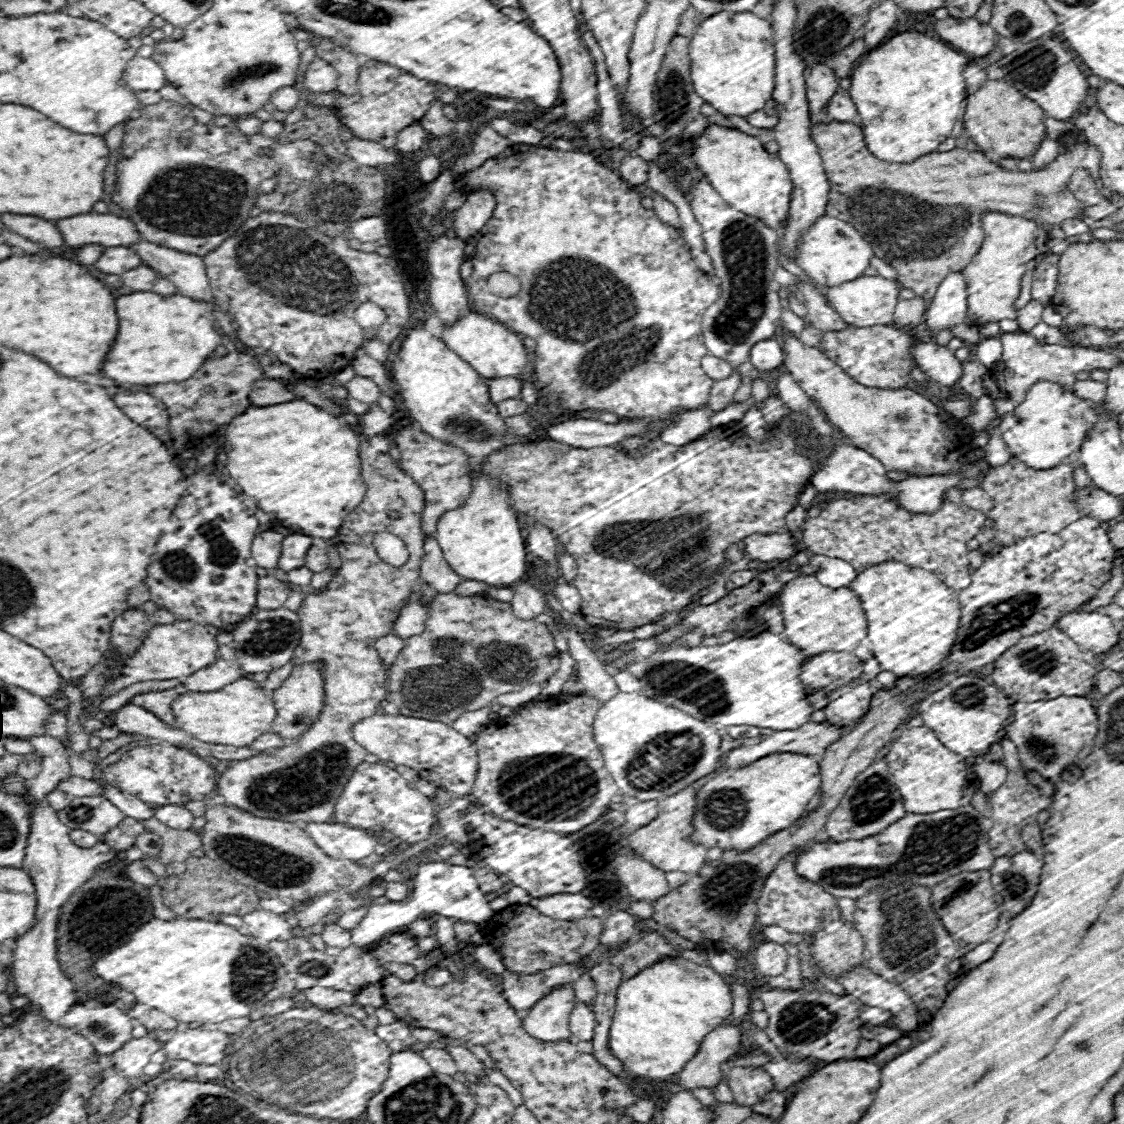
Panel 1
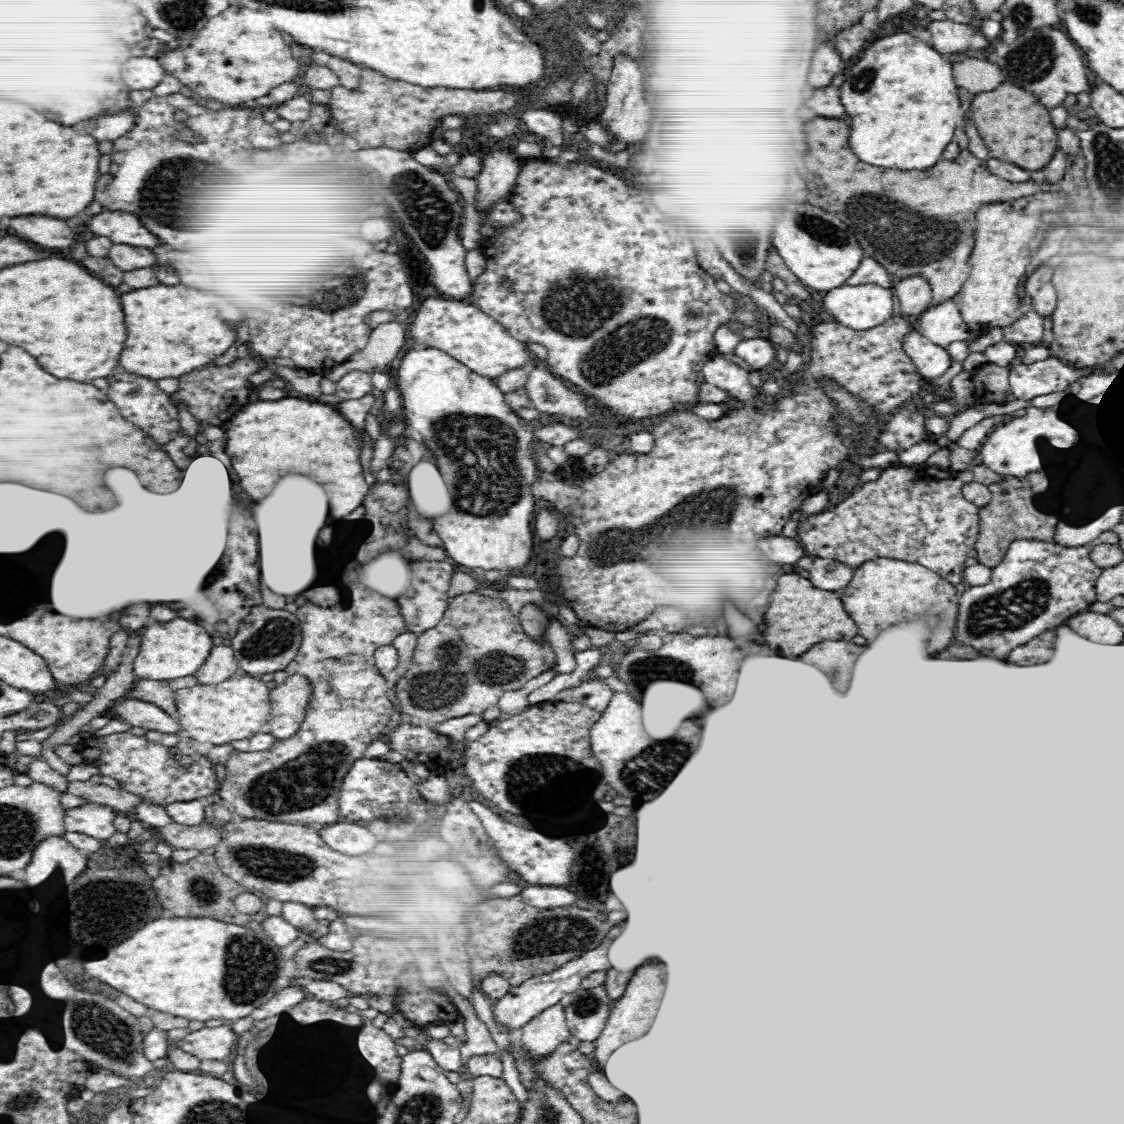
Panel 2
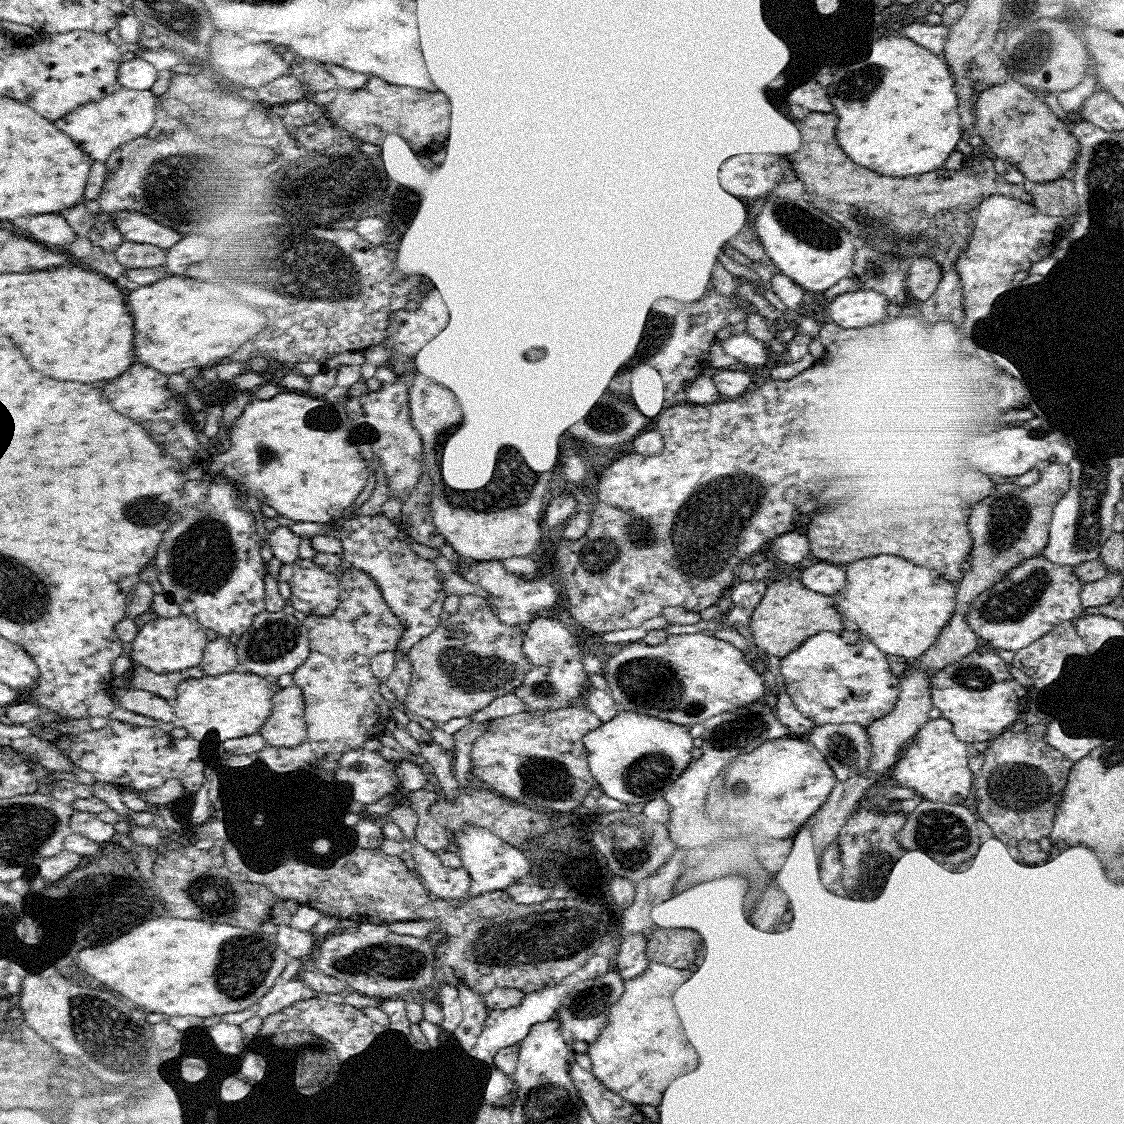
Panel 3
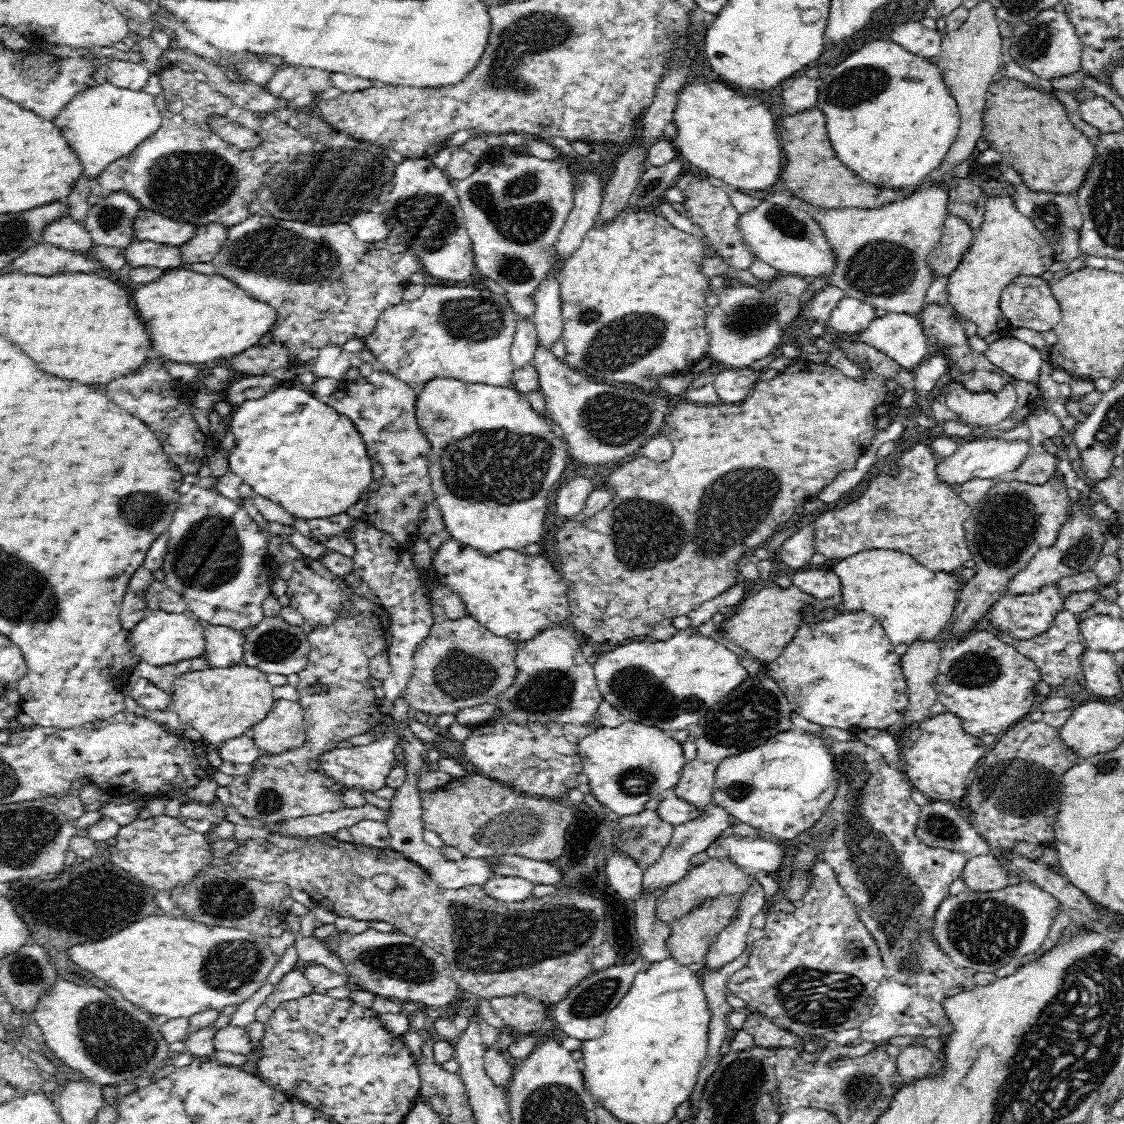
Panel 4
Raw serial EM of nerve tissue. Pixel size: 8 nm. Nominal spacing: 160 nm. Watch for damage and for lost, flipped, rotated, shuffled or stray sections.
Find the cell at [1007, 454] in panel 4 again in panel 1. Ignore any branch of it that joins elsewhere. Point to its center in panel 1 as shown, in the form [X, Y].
[1050, 425]

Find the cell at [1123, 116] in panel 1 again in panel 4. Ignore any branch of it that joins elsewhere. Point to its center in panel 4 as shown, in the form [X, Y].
[1099, 113]

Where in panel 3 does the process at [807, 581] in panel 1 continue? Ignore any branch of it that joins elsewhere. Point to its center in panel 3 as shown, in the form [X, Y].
[789, 613]

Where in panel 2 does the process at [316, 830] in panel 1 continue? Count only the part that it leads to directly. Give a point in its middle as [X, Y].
[350, 839]

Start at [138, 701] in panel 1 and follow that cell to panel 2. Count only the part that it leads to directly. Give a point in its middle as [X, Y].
[162, 693]

